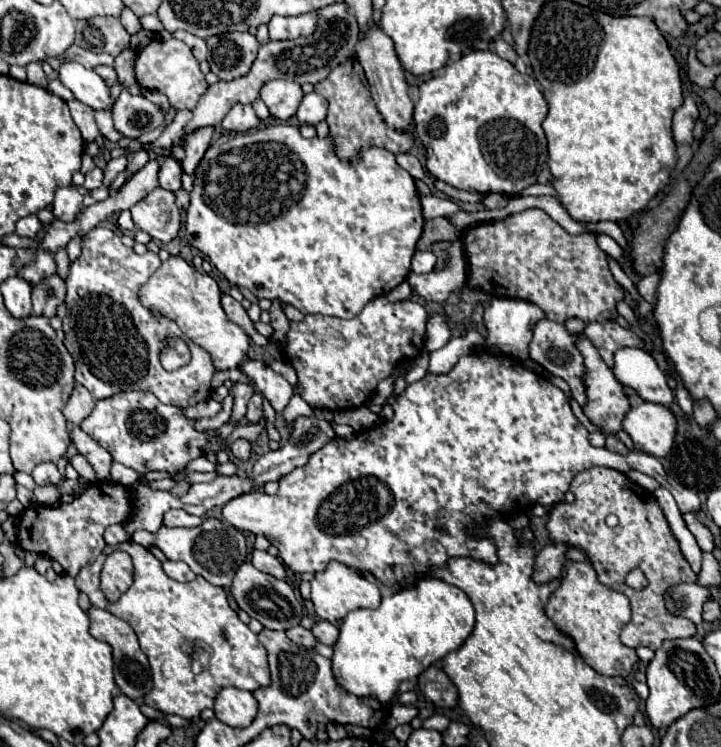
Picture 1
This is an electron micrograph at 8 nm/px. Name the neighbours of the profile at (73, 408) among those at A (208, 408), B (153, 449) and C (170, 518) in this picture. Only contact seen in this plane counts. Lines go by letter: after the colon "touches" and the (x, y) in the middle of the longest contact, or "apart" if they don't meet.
A: apart
B: touches (89, 413)
C: apart

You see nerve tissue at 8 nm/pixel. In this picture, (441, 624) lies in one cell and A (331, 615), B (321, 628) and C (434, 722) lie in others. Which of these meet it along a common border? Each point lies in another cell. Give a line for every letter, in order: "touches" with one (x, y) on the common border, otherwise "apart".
A: touches (362, 608)
B: touches (336, 635)
C: apart

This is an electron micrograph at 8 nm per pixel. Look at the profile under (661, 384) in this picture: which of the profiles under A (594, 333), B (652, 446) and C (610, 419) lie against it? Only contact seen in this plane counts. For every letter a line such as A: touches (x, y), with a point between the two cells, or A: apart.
A: touches (622, 348)
B: touches (651, 402)
C: touches (616, 378)

